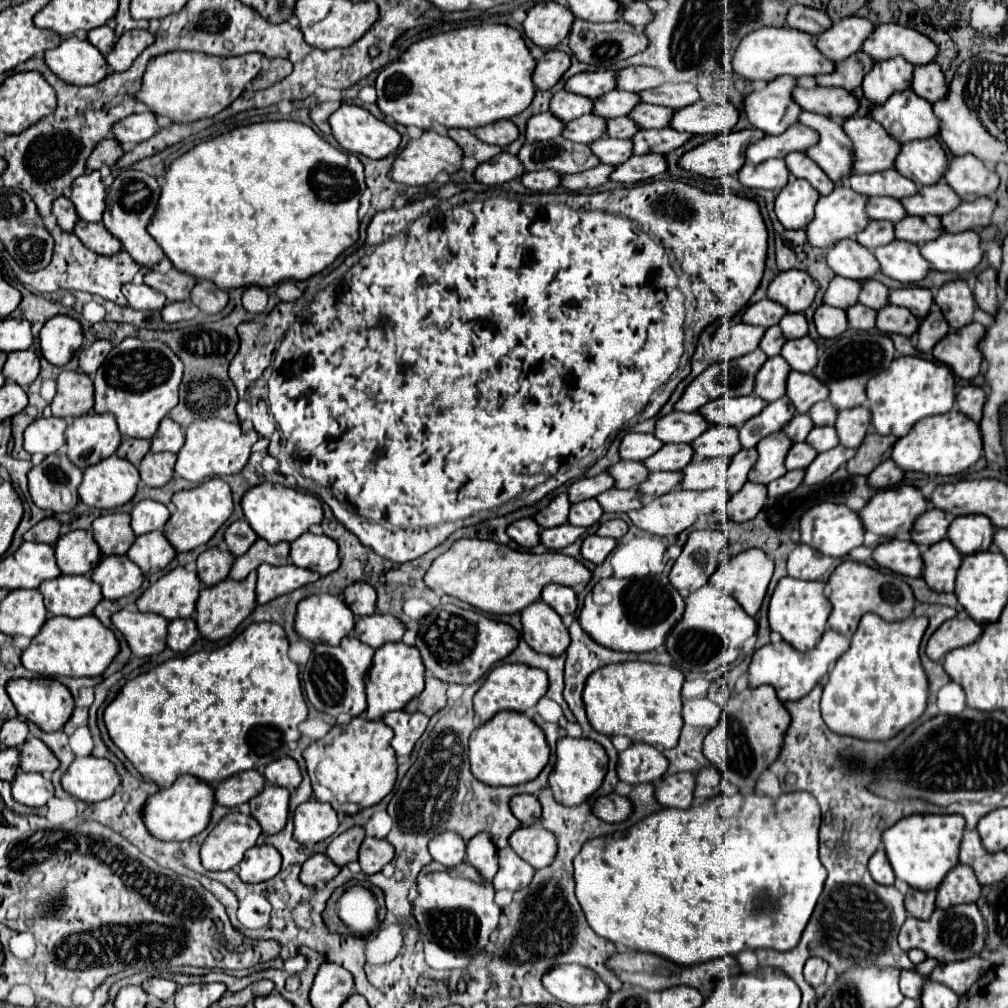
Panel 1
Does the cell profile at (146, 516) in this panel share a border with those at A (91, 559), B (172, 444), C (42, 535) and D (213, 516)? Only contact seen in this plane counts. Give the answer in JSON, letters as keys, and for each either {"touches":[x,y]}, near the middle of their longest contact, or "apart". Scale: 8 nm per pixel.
{"A":"apart","B":"apart","C":"apart","D":{"touches":[167,519]}}

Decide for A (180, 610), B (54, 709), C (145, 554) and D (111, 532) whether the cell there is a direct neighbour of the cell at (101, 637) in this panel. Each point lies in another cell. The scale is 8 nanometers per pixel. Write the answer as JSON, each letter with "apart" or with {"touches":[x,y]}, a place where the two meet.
{"A":"apart","B":{"touches":[49,676]},"C":"apart","D":"apart"}

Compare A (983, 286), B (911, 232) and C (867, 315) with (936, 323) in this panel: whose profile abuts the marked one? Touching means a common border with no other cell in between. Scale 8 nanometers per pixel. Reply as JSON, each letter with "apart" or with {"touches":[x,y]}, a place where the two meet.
{"A":"apart","B":"apart","C":"apart"}

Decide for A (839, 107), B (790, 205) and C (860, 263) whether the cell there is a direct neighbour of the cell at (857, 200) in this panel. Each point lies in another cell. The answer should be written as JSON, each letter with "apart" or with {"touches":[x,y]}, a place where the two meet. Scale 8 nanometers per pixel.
{"A":"apart","B":{"touches":[814,212]},"C":{"touches":[841,240]}}

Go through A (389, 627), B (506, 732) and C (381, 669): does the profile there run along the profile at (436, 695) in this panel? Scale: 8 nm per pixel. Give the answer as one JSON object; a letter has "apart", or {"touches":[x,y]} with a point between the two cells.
{"A":"apart","B":"apart","C":{"touches":[418,693]}}

